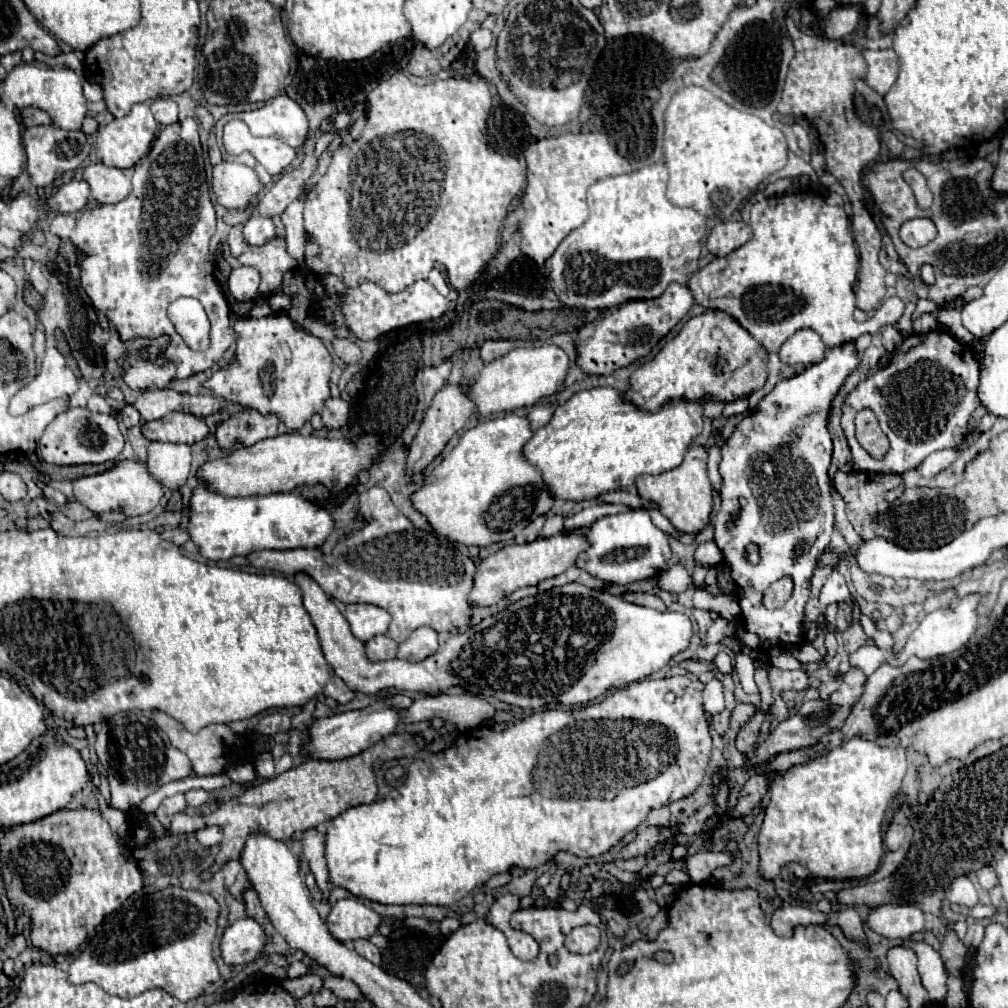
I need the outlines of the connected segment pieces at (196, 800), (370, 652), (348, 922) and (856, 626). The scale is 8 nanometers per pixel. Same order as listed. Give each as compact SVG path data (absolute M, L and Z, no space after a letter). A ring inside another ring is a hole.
M189 790L187 794L187 804L189 806L203 806L207 800L209 800L209 792L207 790Z
M383 634L383 636L375 636L369 642L365 642L365 648L367 648L367 658L377 662L377 660L391 660L391 658L395 658L399 644Z
M355 898L339 900L329 916L327 928L339 942L355 942L361 938L371 938L379 926L379 914Z
M859 608L853 610L853 618L855 618L855 622L843 632L843 640L845 640L845 650L847 650L847 652L859 650L859 648L865 646L867 640L869 640L867 634L861 630L861 624L859 624Z

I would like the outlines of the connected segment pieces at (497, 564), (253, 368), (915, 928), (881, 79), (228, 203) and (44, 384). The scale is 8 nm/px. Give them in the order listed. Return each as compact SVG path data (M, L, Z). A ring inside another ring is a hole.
M579 528L571 534L559 532L551 538L535 540L529 544L511 544L511 546L505 546L491 556L487 556L477 566L475 584L473 584L473 590L469 594L471 606L495 606L499 600L507 598L517 588L535 586L537 582L541 582L545 578L553 578L553 576L563 574L569 566L575 564L577 554L587 548L587 540L585 540L583 532L585 532L585 528Z
M271 314L267 318L241 318L233 326L237 334L235 360L229 368L217 370L205 386L217 396L239 402L259 414L277 414L277 418L293 432L297 432L313 414L321 414L329 398L329 376L333 360L323 340L299 332L285 314Z
M887 906L887 908L873 908L869 914L869 928L877 934L903 940L921 932L925 926L925 914L915 906Z
M865 48L861 52L869 64L865 82L881 96L887 94L899 76L897 54L893 50L869 50L869 48Z
M221 162L213 168L213 192L217 202L229 210L245 210L263 190L257 172L239 162Z
M47 348L45 358L41 362L41 372L11 398L9 412L13 416L25 414L27 410L39 404L57 398L67 398L75 394L77 388L79 382L75 374L69 370L69 366L65 364L65 358L59 354L57 348Z

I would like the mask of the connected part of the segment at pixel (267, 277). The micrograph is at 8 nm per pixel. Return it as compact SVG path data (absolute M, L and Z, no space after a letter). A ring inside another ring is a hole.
M273 238L265 246L251 246L247 252L243 252L243 256L239 256L239 262L255 268L261 274L259 294L277 292L283 274L297 268L297 262L287 256L285 240L281 238Z

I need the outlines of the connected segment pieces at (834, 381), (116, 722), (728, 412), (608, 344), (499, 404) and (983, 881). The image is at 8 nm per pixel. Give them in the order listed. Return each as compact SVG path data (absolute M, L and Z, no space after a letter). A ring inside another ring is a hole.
M851 342L831 348L821 362L807 366L789 380L781 380L761 400L759 410L739 422L737 430L721 448L719 474L723 478L723 502L713 522L715 542L737 584L745 630L759 636L759 648L763 652L779 644L801 644L805 640L803 622L805 606L811 600L811 576L819 556L829 546L835 520L827 474L833 450L827 432L827 414L839 386L857 366L859 354ZM735 512L739 516L735 518L735 528L729 530L727 522ZM749 542L759 546L761 564L753 566L747 562L745 546ZM797 542L803 542L805 550L793 562L793 546ZM785 574L795 578L793 596L781 608L765 610L761 604L763 590Z
M121 712L121 714L105 720L101 732L97 734L95 752L97 752L99 762L105 768L105 776L111 786L111 804L109 806L115 810L123 810L123 812L127 812L127 808L137 808L145 796L149 796L163 784L187 778L191 774L191 762L187 760L187 756L183 752L179 752L175 746L171 746L171 742L167 740L167 734L143 712Z
M737 398L729 404L725 404L725 410L723 410L723 416L733 416L733 414L743 414L749 410L749 400L747 398Z
M669 284L659 300L629 300L619 308L603 310L601 316L583 328L579 328L575 346L577 346L577 366L585 374L607 376L619 368L633 364L639 358L645 358L653 348L669 334L669 330L685 318L693 306L693 296L687 286Z
M557 346L513 348L507 356L501 356L499 360L485 364L479 380L475 380L467 388L467 396L475 404L475 412L479 416L511 412L517 408L531 408L541 398L551 396L563 388L567 370L569 370L569 358Z
M991 866L981 868L981 870L977 872L977 878L979 878L981 888L985 888L985 890L991 890L991 888L995 888L995 886L999 884L999 880L997 880L997 876L995 876L995 870L993 870Z

